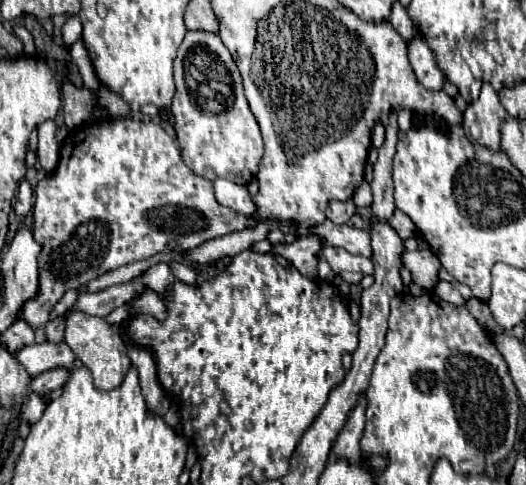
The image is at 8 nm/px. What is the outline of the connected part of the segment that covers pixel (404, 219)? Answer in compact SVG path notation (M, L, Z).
M395 210L393 218L389 220L389 224L397 230L397 234L401 236L401 240L407 240L407 238L413 238L417 232L415 232L415 224L411 222L411 218L407 214L403 214L401 210Z

